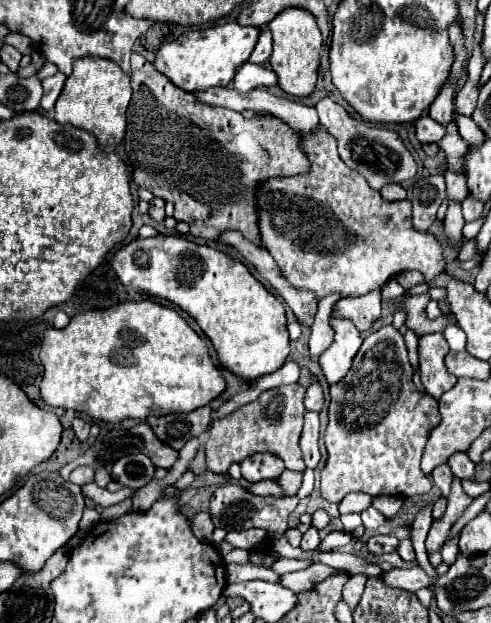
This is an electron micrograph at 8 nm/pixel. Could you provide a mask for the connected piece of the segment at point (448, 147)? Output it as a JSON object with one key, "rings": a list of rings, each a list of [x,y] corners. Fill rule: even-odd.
{"rings":[[[455,122],[447,124],[447,134],[445,134],[445,138],[439,142],[439,146],[441,146],[441,150],[443,150],[445,156],[447,156],[449,170],[455,172],[455,174],[461,174],[461,170],[463,170],[463,166],[465,166],[467,144],[465,144],[465,140],[459,136]]]}

